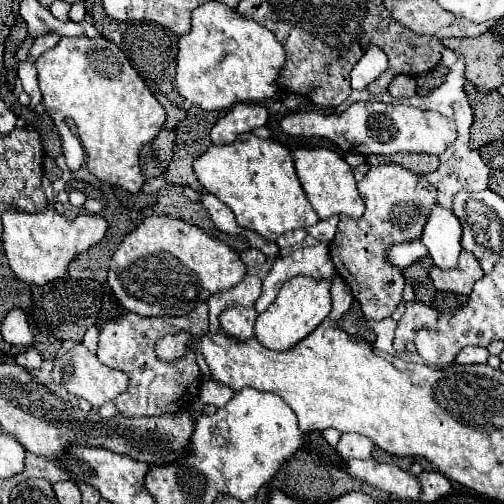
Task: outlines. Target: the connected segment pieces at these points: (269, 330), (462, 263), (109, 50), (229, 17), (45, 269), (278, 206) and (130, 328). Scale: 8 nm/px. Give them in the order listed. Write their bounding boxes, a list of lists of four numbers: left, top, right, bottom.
[[255,277,333,351],[431,251,483,295],[35,37,167,193],[177,1,285,111],[3,209,107,287],[193,133,319,241],[97,303,209,417]]

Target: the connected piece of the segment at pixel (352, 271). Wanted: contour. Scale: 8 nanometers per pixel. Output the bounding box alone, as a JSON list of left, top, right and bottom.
[329,165,437,321]

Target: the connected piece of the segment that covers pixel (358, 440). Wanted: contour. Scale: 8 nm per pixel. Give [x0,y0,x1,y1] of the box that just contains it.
[337,433,373,459]

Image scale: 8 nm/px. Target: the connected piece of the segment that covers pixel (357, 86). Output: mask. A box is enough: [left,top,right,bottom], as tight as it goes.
[351,45,387,91]

